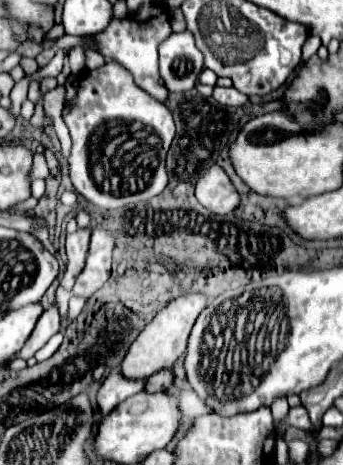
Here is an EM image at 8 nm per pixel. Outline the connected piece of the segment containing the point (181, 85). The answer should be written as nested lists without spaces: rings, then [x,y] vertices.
[[[190,31],[172,33],[160,45],[160,75],[168,91],[190,91],[202,69],[204,55],[198,51]]]

